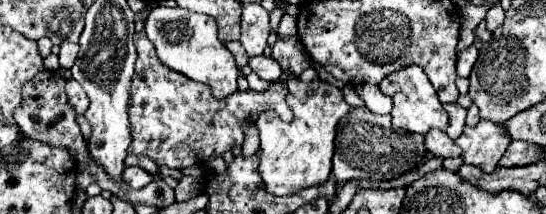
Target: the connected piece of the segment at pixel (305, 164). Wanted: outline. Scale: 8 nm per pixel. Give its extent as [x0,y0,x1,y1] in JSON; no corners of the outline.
[257,76,353,196]

